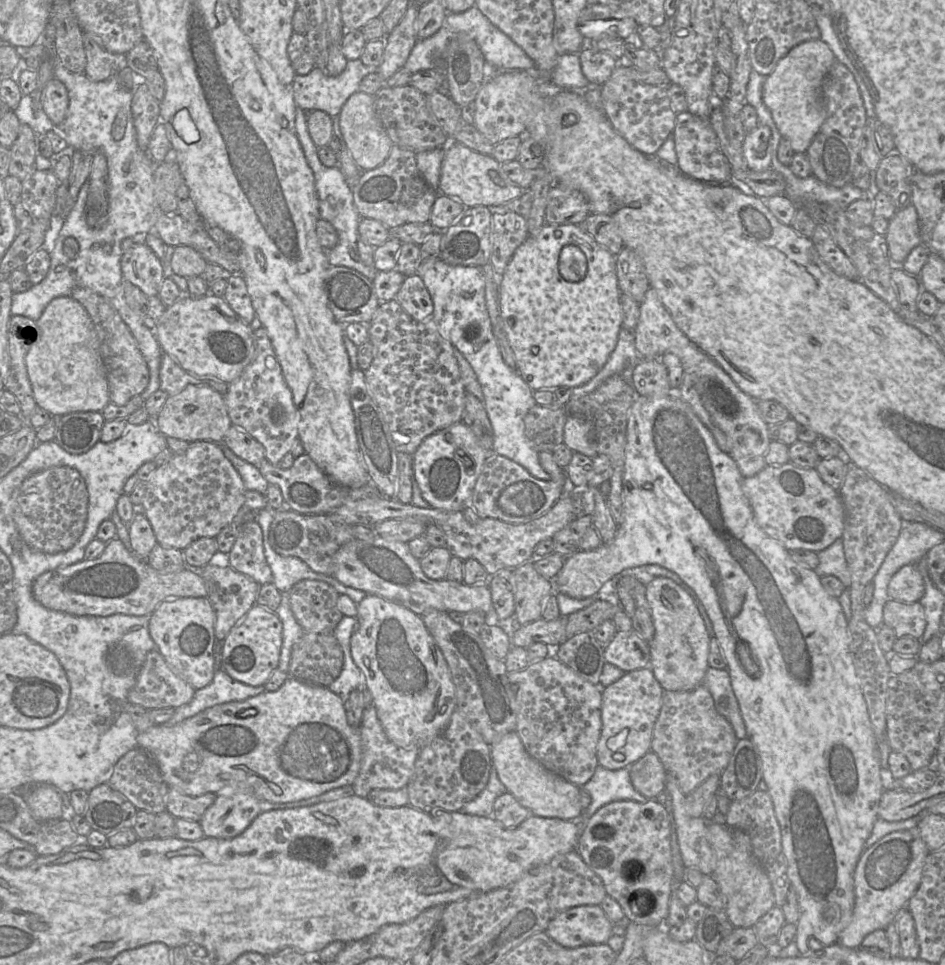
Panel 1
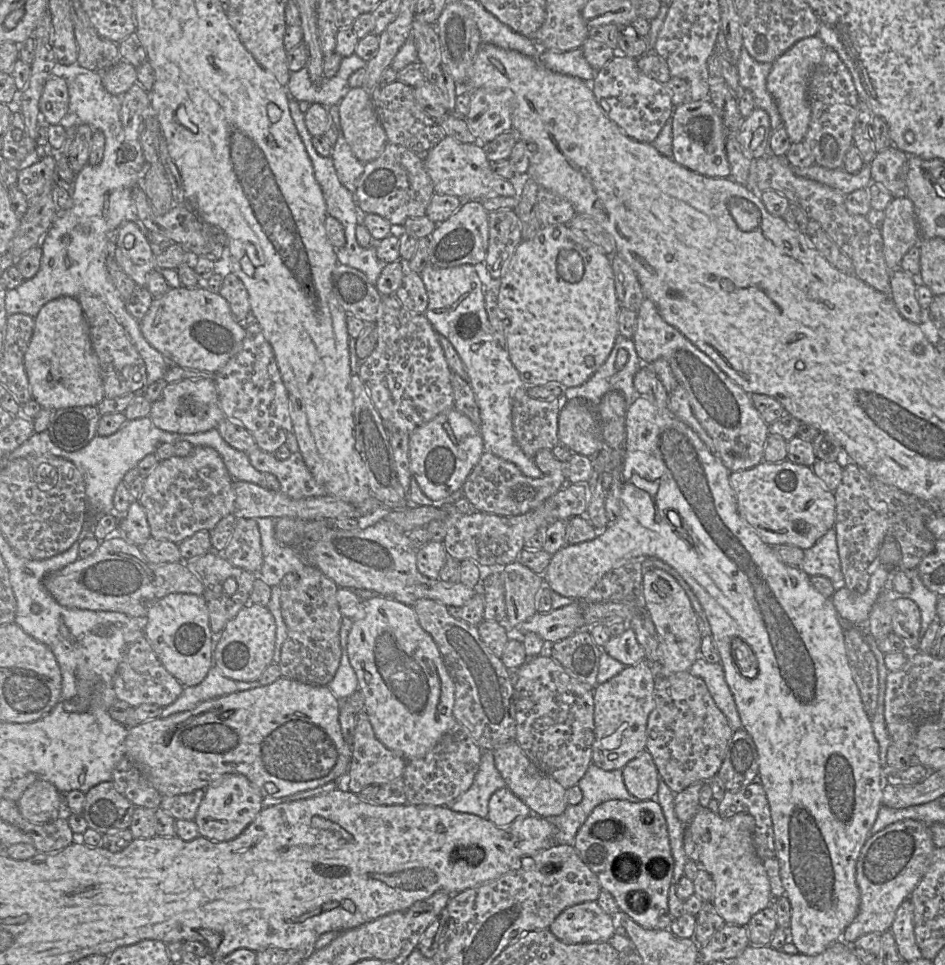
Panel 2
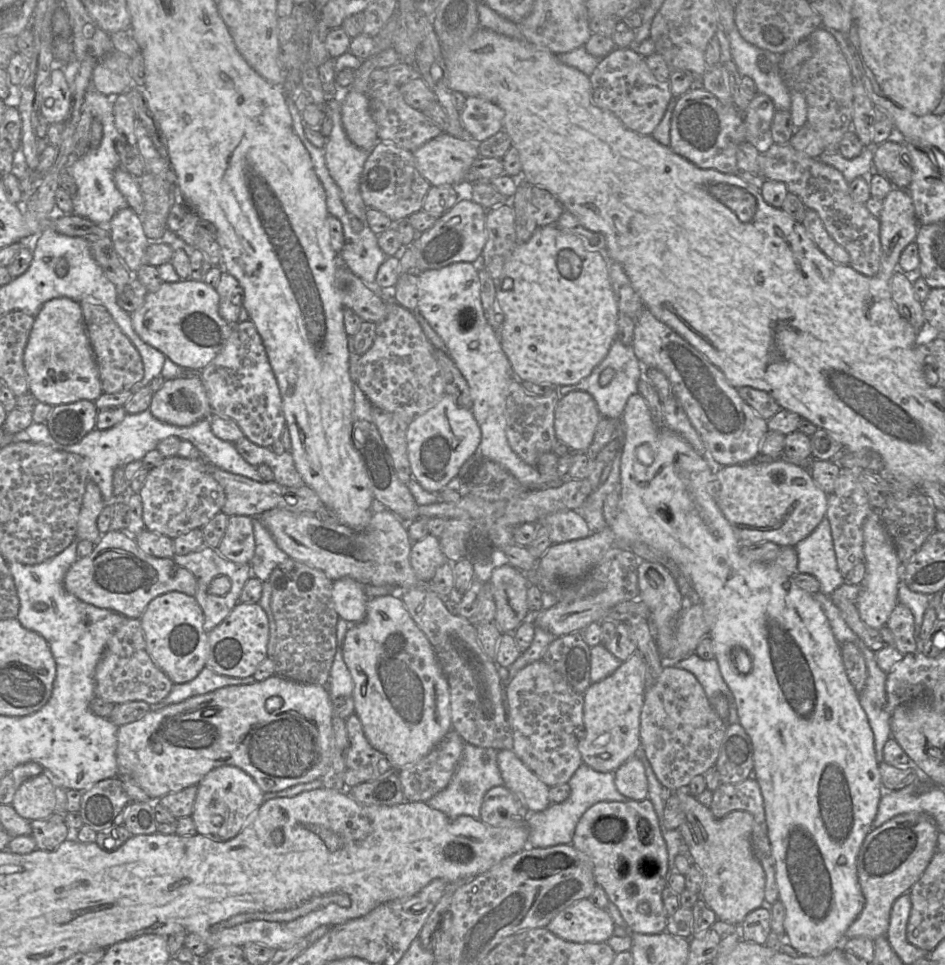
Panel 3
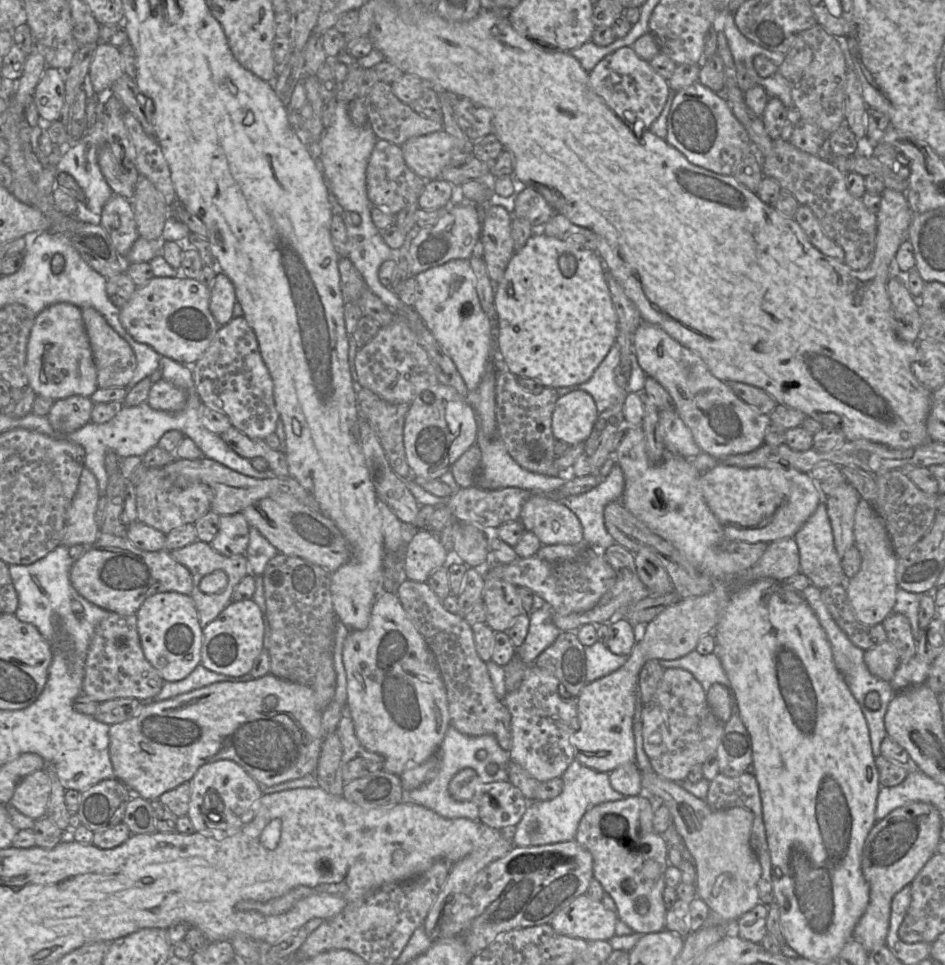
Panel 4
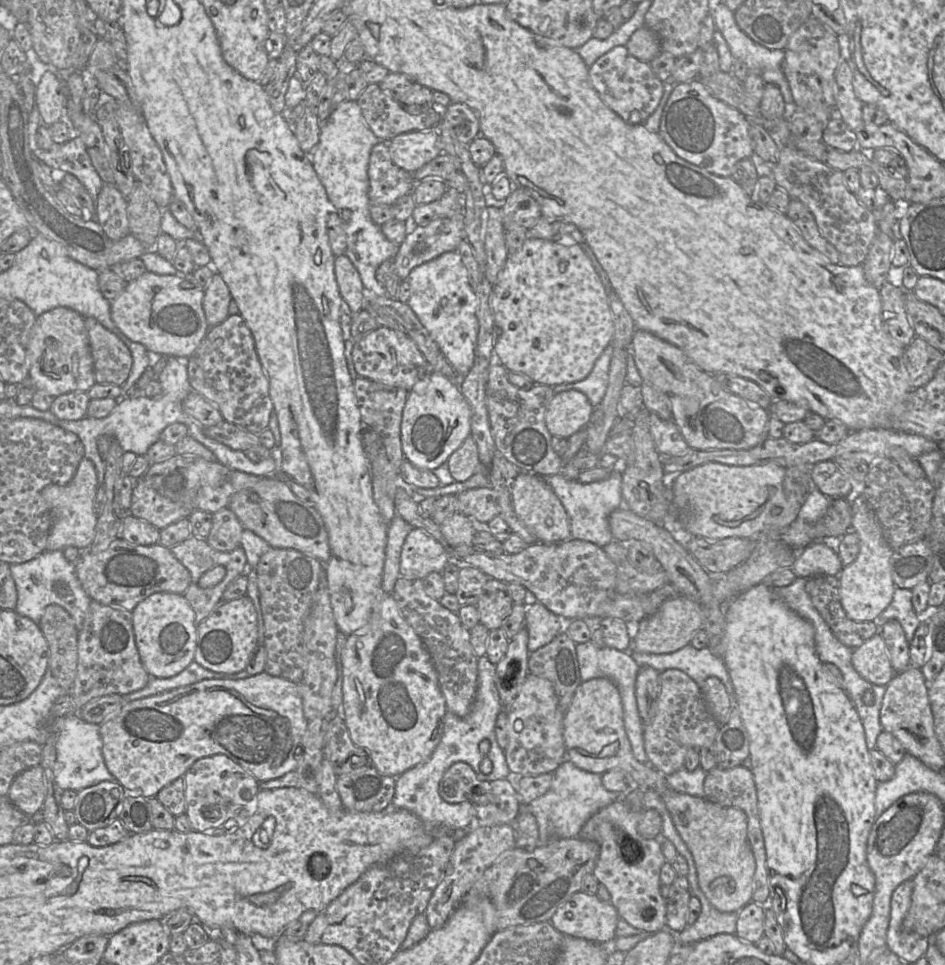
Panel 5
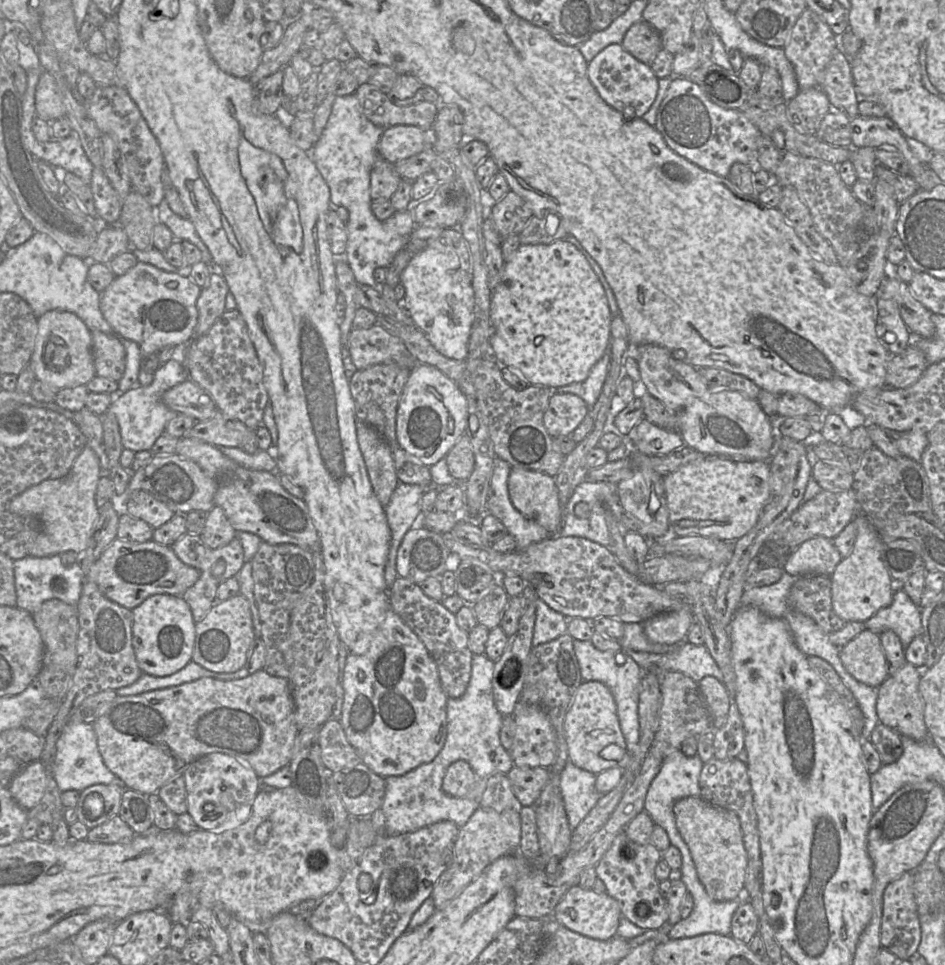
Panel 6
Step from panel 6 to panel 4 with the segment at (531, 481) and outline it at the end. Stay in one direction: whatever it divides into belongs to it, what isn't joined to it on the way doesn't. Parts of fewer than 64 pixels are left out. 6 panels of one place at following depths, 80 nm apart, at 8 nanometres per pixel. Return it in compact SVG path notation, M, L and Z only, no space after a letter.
M533 492L523 505L519 520L542 545L583 542L583 529L577 516L560 500Z

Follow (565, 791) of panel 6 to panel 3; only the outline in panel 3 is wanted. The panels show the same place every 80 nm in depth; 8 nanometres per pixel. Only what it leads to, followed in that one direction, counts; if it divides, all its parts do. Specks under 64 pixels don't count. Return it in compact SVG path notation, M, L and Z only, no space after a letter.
M584 763L572 775L568 785L571 788L571 794L565 801L551 803L543 811L529 812L526 818L529 829L527 847L547 848L559 844L572 844L576 826L591 806L602 801L626 802L631 800L616 788L614 771L599 772Z

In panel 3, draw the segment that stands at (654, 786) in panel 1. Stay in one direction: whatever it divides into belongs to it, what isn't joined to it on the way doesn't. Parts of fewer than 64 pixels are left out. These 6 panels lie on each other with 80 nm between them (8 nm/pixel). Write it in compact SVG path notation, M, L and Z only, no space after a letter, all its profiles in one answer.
M632 757L614 771L618 791L631 800L644 800L648 797L648 780L643 762Z

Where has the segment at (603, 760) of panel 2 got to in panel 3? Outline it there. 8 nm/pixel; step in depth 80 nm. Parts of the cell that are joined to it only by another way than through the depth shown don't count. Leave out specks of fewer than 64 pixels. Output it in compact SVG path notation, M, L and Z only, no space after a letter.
M638 651L611 675L591 683L583 693L586 736L578 745L584 764L599 772L610 772L636 755L641 746L640 716L645 693L645 664Z

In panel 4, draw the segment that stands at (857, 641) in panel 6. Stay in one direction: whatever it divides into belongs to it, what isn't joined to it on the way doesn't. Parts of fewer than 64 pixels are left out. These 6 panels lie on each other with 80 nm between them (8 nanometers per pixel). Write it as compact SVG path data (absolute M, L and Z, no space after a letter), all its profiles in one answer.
M888 641L865 650L864 662L872 675L887 682L890 682L900 664L897 650Z

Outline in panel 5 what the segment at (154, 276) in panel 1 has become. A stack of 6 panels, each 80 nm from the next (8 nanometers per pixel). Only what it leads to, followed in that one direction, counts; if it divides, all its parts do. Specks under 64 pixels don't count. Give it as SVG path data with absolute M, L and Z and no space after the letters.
M104 182L95 200L95 219L112 241L130 234L127 197L114 184Z

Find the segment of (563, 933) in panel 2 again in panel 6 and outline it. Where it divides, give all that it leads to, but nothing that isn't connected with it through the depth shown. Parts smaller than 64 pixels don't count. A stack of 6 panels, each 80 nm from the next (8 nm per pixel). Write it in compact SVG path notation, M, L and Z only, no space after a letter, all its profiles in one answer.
M576 885L564 894L552 916L571 931L597 940L607 940L616 935L622 913L619 902L607 892L596 893Z

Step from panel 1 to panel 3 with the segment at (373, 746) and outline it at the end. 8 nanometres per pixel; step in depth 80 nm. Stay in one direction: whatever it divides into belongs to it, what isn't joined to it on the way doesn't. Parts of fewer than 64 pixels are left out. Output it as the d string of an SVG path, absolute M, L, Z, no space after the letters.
M354 713L345 719L349 739L346 752L345 785L347 788L375 780L392 771L385 754L367 741L361 722Z

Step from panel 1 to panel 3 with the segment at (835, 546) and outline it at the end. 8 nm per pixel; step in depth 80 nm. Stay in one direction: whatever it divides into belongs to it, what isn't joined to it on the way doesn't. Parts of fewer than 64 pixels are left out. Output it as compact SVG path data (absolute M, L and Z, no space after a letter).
M826 516L806 538L797 543L795 549L797 571L814 576L822 593L830 595L845 583L837 564L831 526Z

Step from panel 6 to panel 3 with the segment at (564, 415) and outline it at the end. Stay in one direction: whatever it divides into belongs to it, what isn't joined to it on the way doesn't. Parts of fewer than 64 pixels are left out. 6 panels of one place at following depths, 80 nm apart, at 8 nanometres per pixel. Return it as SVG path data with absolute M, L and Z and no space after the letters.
M584 391L563 396L555 409L554 428L558 441L572 452L585 452L601 419L593 397Z

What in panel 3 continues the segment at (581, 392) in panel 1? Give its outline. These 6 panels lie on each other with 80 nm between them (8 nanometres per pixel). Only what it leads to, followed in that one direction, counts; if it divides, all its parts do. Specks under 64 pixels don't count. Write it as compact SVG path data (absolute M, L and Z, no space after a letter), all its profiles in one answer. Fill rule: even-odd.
M616 338L604 360L594 368L588 377L578 384L560 387L558 392L561 398L573 391L587 392L593 397L602 417L621 419L627 400L630 396L638 393L638 382L644 375L644 370L645 368L637 359L633 347L631 345L624 345ZM606 369L613 369L614 376L611 382L603 387L599 383L599 377Z

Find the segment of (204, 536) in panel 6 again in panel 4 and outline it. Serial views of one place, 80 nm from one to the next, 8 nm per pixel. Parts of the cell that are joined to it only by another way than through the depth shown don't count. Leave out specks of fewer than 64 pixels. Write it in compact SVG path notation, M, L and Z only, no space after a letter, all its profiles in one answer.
M240 512L220 515L219 529L210 545L227 557L245 555L249 543L249 528L250 525Z

